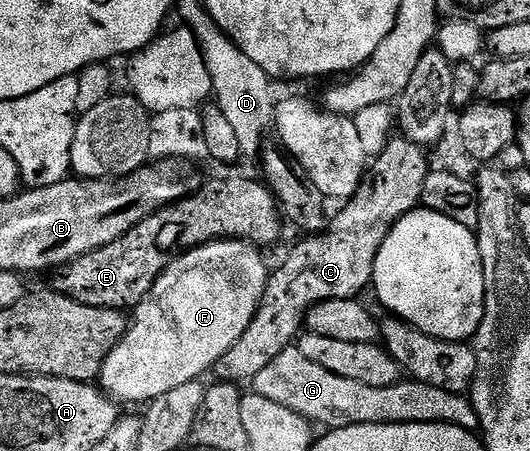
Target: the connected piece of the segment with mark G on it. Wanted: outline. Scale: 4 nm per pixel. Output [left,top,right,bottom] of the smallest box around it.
[252,348,479,432]

